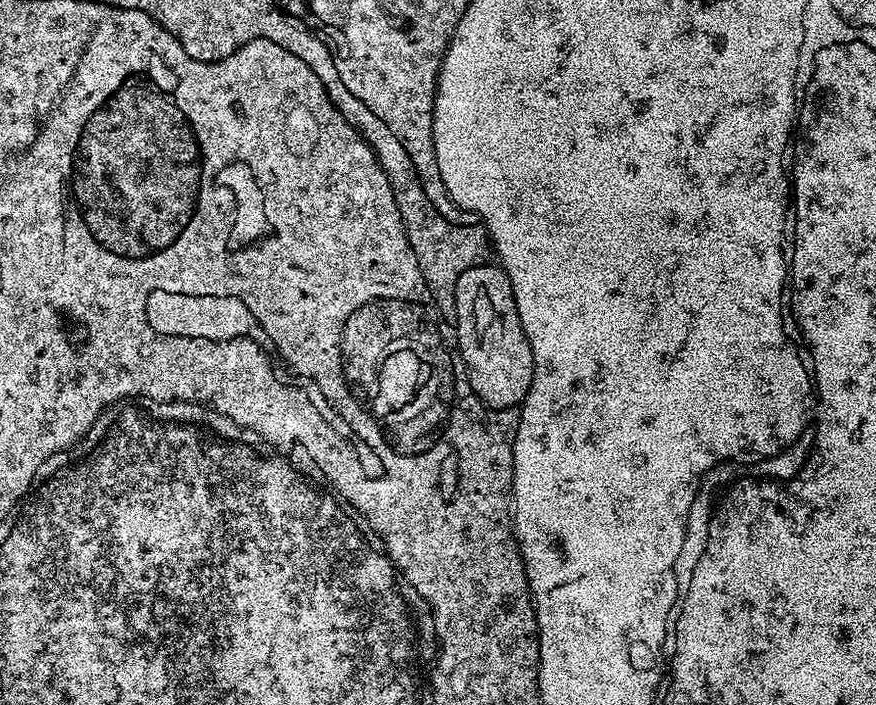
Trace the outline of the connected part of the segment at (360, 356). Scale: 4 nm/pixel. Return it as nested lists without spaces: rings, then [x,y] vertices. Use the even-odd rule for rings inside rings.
[[[426,282],[420,284],[420,296],[368,296],[368,300],[360,300],[348,316],[344,316],[344,324],[340,324],[340,332],[336,332],[336,372],[340,372],[340,384],[344,384],[344,392],[348,392],[348,400],[360,408],[360,416],[376,428],[376,436],[380,436],[380,444],[392,452],[392,456],[400,456],[400,460],[420,460],[420,456],[428,456],[428,452],[436,452],[440,444],[444,444],[444,436],[448,436],[448,428],[452,428],[452,420],[456,416],[480,416],[480,412],[489,412],[480,397],[470,386],[468,370],[464,366],[464,359],[456,345],[456,330],[444,315],[438,310]]]

